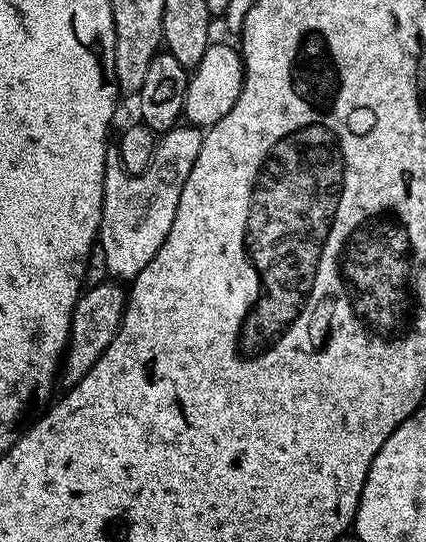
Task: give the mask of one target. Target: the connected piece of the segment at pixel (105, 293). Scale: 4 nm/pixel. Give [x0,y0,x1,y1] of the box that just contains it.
[60,279,127,390]

